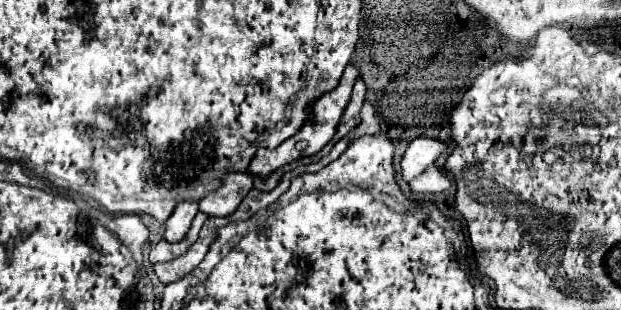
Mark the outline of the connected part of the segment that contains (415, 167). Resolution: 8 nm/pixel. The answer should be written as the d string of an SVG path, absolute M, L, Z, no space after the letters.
M415 138L401 158L401 176L405 182L411 182L415 176L425 172L441 152L447 150L447 144L431 138Z

